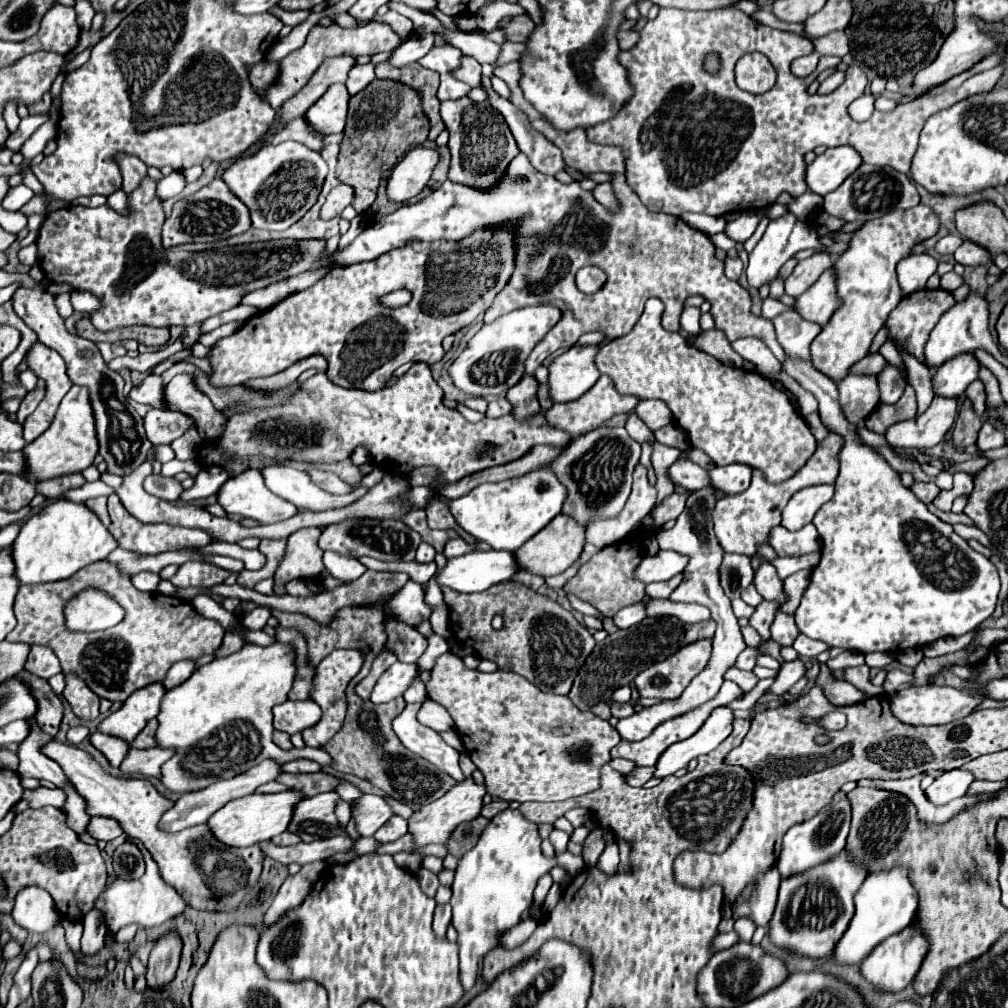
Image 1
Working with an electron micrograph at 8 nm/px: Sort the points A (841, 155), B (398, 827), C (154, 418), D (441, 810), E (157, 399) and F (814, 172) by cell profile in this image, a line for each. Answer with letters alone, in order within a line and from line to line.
A F
B
C
D
E

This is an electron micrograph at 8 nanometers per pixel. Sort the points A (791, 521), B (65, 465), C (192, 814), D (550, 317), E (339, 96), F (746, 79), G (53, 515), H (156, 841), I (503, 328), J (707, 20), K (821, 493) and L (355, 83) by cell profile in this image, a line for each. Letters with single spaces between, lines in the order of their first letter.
A K
B
C
D I
E
F
G
H
J
L

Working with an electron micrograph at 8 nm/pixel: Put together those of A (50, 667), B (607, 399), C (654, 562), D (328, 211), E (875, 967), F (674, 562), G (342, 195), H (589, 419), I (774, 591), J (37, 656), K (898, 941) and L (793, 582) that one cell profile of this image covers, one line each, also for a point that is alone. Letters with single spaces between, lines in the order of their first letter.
A J
B H
C F
D G
E K
I
L

